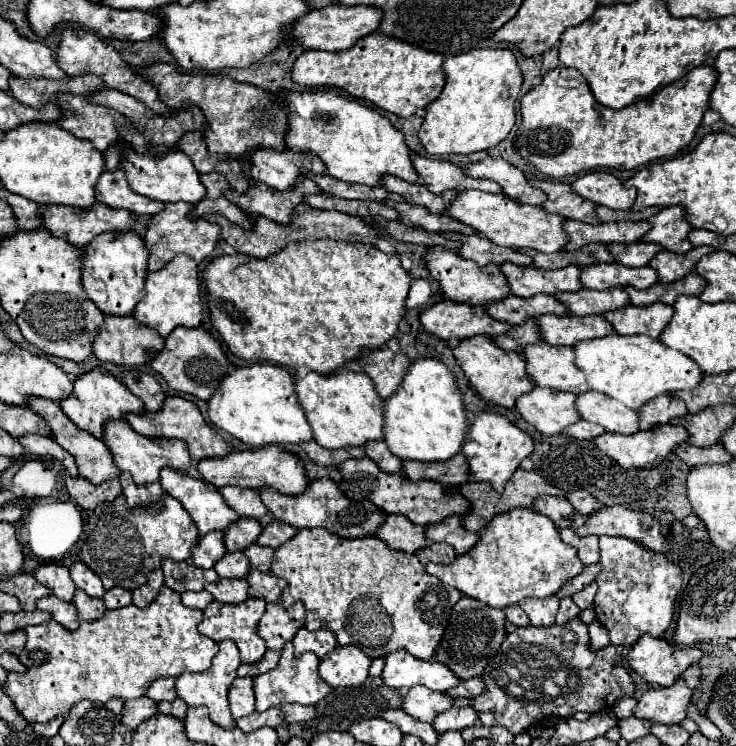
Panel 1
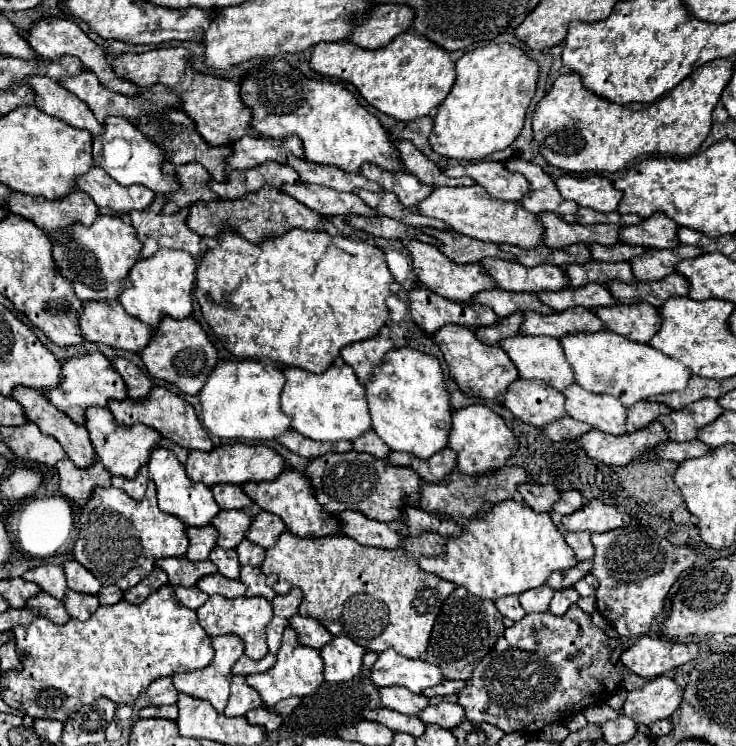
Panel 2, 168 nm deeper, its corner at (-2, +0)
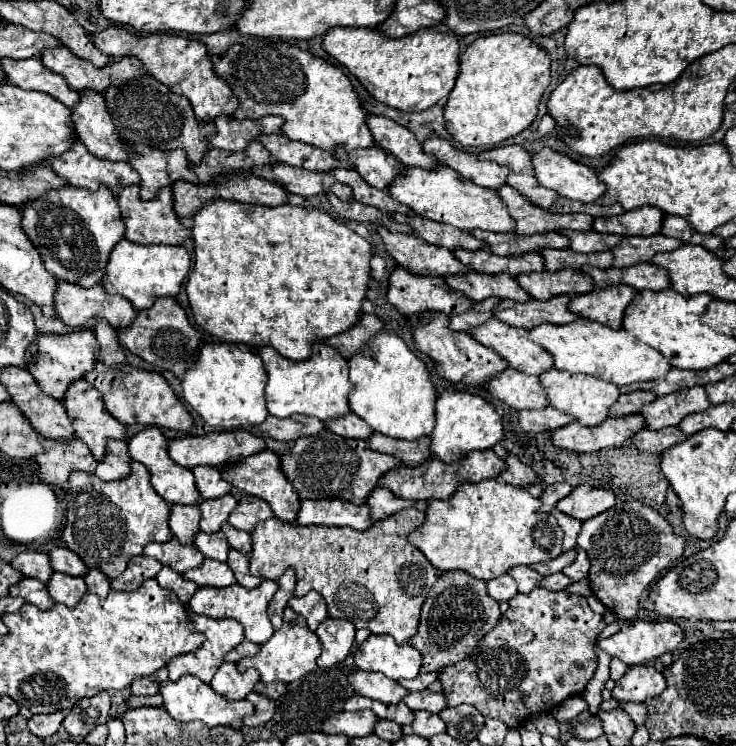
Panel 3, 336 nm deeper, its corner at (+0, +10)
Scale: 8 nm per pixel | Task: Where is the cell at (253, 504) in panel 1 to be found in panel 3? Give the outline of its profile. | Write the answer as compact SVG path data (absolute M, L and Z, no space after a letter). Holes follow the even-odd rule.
M198 467L192 473L194 473L194 479L196 479L198 491L202 493L204 499L218 499L218 497L224 497L232 491L232 485L222 479L222 473L218 469Z

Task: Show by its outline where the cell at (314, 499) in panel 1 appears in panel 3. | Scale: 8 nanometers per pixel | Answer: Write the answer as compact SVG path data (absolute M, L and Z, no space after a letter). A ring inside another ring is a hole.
M266 449L264 453L258 453L258 457L246 457L246 459L238 461L238 465L228 465L228 469L222 471L222 477L228 483L232 483L236 489L242 489L254 497L264 499L278 519L282 519L286 523L296 523L296 515L300 511L300 497L298 497L296 489L292 487L292 483L282 473L280 457L274 451Z

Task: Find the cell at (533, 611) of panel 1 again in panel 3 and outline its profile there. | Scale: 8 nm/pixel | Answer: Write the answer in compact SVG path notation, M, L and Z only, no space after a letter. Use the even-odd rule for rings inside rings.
M520 565L520 567L514 567L510 569L510 575L516 579L518 583L518 593L530 593L532 589L538 587L542 575L540 573L534 573L534 569L526 567L526 565Z

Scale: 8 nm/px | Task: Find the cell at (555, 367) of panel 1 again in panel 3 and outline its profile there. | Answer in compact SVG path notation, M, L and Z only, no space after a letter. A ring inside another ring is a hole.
M492 317L470 335L474 335L482 345L492 347L510 367L520 369L522 373L542 375L554 367L552 355L542 345L534 343L528 337L530 333L522 327L510 327Z

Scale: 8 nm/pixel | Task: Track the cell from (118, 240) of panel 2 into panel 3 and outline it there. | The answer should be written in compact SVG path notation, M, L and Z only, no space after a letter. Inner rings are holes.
M64 187L60 191L50 191L30 205L22 205L20 211L24 231L40 251L46 269L54 277L80 287L92 287L102 281L110 251L126 233L118 201L108 189L90 193L88 189Z

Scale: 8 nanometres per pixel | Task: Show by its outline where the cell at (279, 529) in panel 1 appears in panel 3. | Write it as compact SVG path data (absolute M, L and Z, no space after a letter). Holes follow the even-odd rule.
M248 495L248 497L240 499L234 513L230 513L228 523L236 529L252 533L252 529L256 529L258 523L262 523L266 519L272 519L272 517L274 517L274 513L272 513L272 509L266 501L262 501L260 497Z

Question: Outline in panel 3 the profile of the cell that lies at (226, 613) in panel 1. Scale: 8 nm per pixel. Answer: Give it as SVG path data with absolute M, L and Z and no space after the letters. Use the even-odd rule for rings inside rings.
M262 581L256 589L246 589L242 585L232 585L232 587L200 587L194 597L190 599L188 607L190 611L198 613L198 615L206 615L206 617L212 617L212 619L236 619L242 623L244 627L244 635L248 641L256 643L256 645L262 645L264 641L268 641L274 633L272 629L272 623L268 621L268 615L266 615L266 609L268 609L268 603L270 599L274 597L278 589L278 583L276 581Z

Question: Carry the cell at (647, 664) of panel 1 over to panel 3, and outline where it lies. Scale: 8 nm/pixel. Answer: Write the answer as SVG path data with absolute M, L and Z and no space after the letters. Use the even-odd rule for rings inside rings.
M634 621L628 627L622 627L620 633L600 639L598 647L612 657L622 659L626 665L644 665L662 657L664 653L678 649L682 639L684 631L672 621Z

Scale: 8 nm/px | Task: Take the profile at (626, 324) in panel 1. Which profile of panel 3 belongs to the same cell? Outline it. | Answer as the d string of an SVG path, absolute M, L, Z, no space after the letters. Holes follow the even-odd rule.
M612 285L610 289L596 289L572 299L570 309L580 313L586 319L600 321L606 327L622 329L626 309L638 293L628 285Z

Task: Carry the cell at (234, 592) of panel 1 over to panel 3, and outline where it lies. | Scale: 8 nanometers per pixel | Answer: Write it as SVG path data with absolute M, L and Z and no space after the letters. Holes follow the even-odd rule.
M204 559L200 567L186 571L184 579L194 581L198 587L228 587L236 583L232 569L226 563L214 559Z

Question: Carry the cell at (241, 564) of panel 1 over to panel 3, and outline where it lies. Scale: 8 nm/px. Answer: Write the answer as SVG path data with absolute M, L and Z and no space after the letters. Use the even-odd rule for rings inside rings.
M200 531L198 537L194 537L194 545L200 549L200 553L204 557L210 557L210 559L216 559L216 561L222 561L226 563L228 561L228 551L230 551L230 545L224 537L224 533L204 533Z

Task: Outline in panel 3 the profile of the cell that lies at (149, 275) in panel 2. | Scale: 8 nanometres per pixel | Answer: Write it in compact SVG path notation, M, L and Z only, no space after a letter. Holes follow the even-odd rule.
M122 239L112 251L102 285L108 289L108 293L126 297L138 311L142 311L150 309L156 297L176 297L190 273L190 265L192 259L182 245L136 245Z

